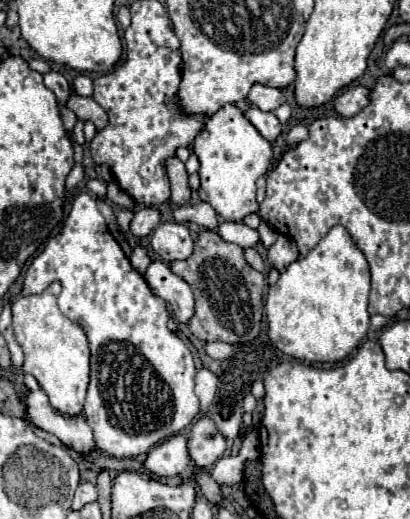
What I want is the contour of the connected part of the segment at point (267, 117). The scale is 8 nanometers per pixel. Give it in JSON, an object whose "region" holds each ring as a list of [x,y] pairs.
{"region":[[[252,106],[248,112],[246,112],[246,118],[252,122],[252,126],[268,140],[268,142],[274,142],[280,132],[282,132],[282,124],[280,120],[276,118],[274,112],[262,112],[260,108]]]}

